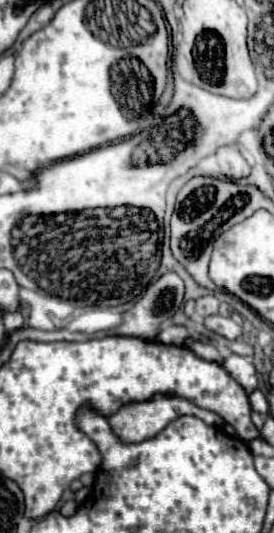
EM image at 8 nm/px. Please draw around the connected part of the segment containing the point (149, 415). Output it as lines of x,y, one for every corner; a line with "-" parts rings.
157,393
157,395
153,395
147,401
133,401
133,403
123,405
117,413
113,413
109,417
109,423
111,423
115,435
121,441
125,441
125,443
139,443
139,441
145,441
145,439
155,437
169,421
173,421
173,419
177,419
181,415
195,415
201,421
205,421
207,425
213,425
213,427
221,427
225,423
217,413
207,411
207,409
199,409
189,399
183,399
179,395
167,395
167,393

